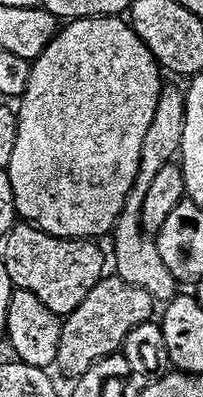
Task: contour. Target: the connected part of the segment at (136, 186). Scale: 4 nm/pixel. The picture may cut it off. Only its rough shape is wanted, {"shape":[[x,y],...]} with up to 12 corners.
{"shape":[[165,84],[110,240],[115,276],[166,303],[178,282],[142,227],[150,182],[173,164],[183,88]]}

